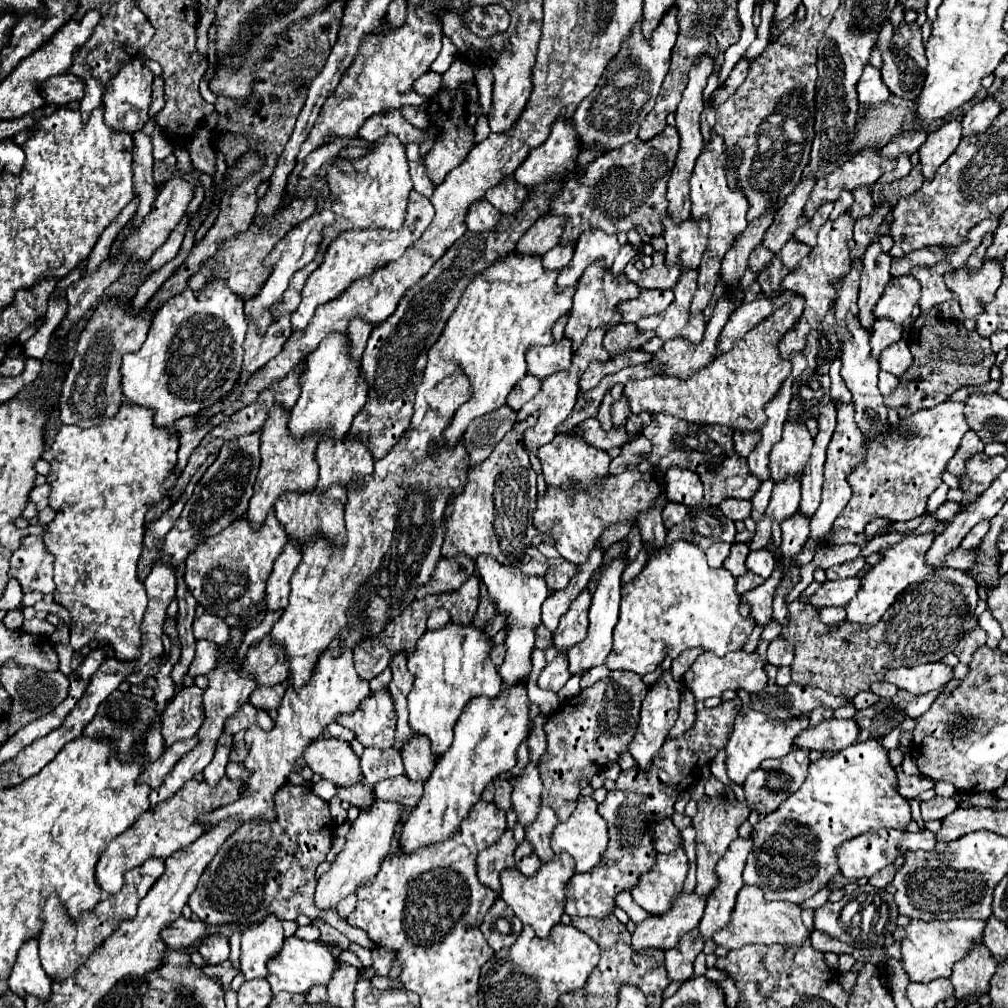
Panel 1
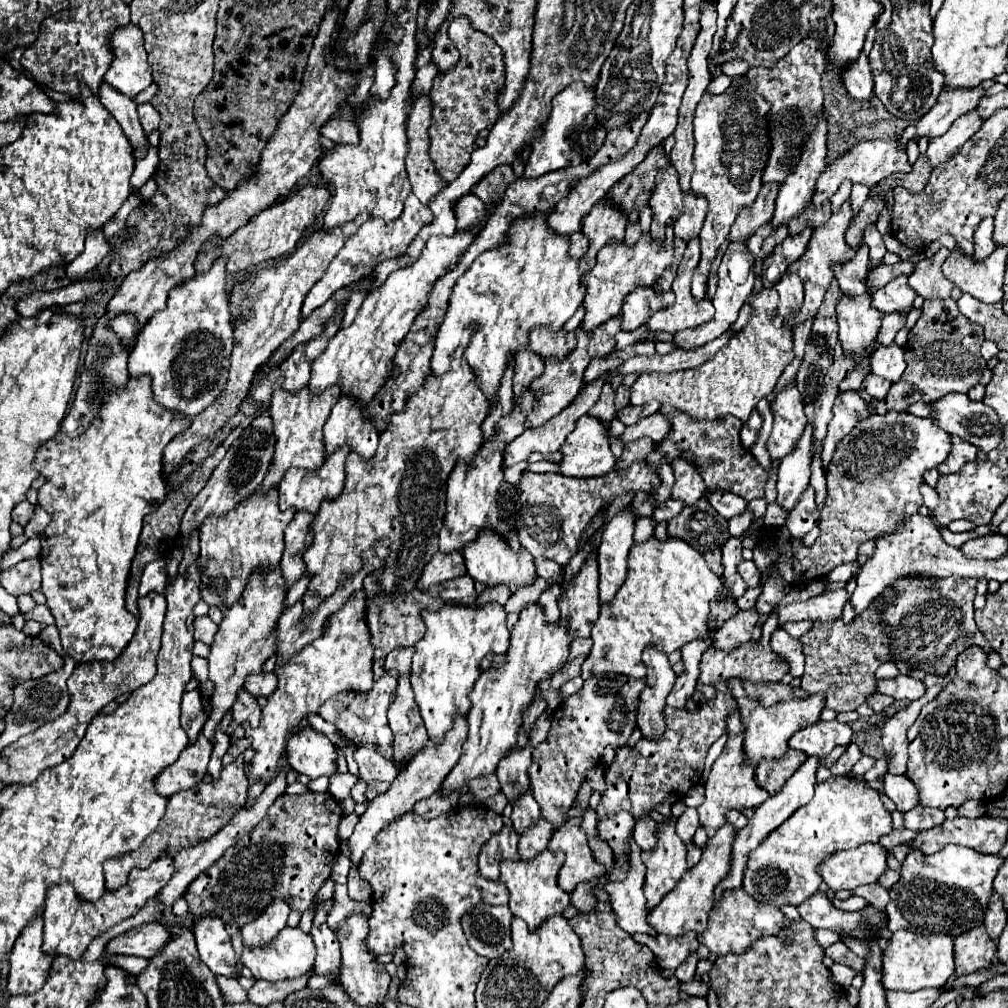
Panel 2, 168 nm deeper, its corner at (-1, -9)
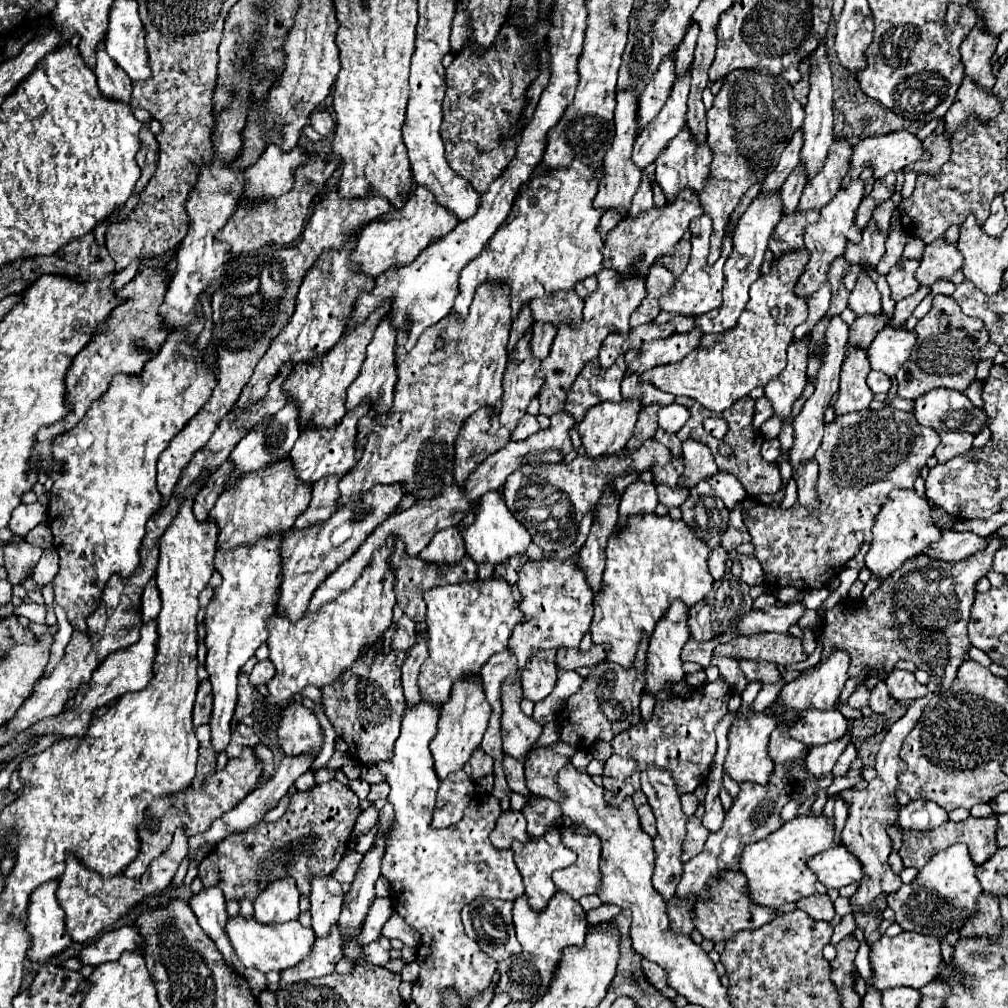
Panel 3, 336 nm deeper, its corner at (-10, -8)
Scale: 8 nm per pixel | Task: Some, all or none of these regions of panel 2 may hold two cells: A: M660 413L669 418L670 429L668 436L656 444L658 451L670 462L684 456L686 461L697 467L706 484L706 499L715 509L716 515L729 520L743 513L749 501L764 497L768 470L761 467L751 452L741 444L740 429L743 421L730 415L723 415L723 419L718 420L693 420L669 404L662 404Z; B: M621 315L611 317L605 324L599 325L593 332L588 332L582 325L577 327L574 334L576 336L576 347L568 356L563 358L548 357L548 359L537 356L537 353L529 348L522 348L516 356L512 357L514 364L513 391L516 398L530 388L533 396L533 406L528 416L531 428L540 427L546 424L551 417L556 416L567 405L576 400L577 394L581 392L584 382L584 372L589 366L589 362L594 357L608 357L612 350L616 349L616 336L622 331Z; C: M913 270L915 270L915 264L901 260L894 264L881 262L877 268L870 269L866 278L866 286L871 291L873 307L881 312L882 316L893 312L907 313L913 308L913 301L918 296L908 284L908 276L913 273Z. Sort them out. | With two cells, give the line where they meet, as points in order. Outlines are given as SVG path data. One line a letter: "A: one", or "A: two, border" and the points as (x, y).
A: two, border (707, 494), (716, 489), (721, 489), (734, 492), (747, 502)
B: two, border (545, 359), (542, 372), (529, 384), (530, 387)
C: two, border (907, 276), (904, 274), (896, 276), (871, 292)

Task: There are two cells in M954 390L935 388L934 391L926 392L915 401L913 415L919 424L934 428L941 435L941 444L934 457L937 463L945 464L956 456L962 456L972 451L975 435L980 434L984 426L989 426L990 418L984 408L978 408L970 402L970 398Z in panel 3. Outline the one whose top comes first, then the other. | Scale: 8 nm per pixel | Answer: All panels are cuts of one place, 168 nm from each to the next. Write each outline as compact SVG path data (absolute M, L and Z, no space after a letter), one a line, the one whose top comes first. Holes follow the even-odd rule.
M945 388L928 391L916 399L913 415L919 424L934 428L939 435L950 431L980 434L990 418L984 408L974 406L962 393Z
M950 431L942 434L941 444L938 446L937 451L934 451L937 463L945 464L956 456L962 456L972 451L974 437L975 434L964 431Z

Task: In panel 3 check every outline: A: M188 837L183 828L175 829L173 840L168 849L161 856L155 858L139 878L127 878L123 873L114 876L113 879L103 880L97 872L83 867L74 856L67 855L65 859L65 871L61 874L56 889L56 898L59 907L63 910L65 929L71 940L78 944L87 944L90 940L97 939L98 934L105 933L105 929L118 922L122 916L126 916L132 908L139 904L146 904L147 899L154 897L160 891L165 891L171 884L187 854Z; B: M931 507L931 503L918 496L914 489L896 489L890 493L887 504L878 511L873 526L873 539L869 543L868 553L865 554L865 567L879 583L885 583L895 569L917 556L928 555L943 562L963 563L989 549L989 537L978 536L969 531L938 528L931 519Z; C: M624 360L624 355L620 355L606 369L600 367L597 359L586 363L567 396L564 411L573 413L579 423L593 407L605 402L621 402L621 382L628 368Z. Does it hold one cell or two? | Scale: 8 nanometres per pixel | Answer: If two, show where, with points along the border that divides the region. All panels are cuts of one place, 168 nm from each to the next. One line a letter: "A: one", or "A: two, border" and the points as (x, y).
A: one
B: two, border (941, 530), (941, 537), (925, 554)
C: one

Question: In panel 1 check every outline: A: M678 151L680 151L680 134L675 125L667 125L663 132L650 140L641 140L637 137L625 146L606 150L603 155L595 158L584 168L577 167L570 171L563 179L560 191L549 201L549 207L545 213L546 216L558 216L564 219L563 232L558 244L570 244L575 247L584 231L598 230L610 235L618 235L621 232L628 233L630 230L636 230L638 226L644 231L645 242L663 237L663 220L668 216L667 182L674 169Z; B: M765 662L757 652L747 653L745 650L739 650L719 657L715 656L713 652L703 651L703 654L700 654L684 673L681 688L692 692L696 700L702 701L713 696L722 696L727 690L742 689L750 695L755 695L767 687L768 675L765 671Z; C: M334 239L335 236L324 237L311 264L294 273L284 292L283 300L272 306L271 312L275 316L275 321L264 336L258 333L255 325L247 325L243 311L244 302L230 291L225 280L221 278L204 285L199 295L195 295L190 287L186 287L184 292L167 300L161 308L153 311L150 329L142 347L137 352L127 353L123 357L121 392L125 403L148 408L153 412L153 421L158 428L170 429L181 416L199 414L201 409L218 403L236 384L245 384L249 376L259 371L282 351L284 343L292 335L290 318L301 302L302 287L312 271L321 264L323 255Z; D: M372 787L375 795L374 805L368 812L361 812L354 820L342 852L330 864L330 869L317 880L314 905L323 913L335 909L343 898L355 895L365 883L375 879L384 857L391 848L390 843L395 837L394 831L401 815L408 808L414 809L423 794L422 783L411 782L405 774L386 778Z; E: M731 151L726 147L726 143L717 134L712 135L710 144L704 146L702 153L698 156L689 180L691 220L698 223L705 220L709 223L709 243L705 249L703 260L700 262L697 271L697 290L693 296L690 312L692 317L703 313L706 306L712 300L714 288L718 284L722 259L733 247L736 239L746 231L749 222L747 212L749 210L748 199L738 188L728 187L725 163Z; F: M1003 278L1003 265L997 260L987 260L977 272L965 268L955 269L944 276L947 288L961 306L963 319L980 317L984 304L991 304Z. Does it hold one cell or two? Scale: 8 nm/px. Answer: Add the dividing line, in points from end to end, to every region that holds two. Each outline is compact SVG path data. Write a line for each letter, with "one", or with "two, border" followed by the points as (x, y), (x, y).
A: one
B: one
C: two, border (249, 325), (246, 328), (243, 339), (242, 364), (237, 383)
D: two, border (375, 799), (395, 800), (404, 811)
E: one
F: one

